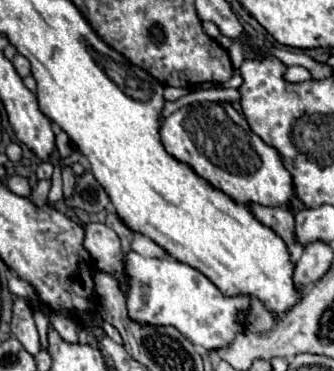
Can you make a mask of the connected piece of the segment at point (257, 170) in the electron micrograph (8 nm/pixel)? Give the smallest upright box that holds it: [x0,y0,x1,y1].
[159,102,293,206]

